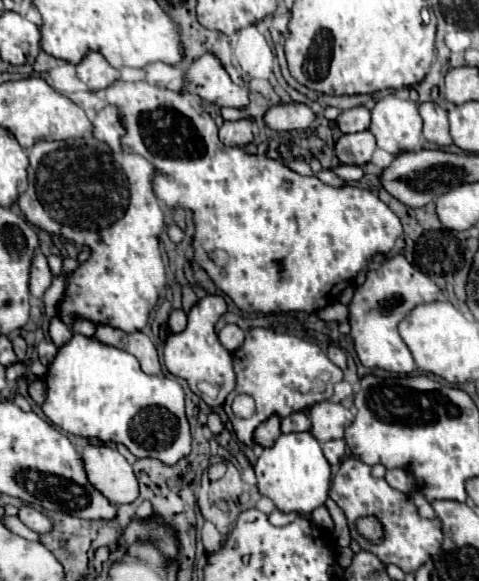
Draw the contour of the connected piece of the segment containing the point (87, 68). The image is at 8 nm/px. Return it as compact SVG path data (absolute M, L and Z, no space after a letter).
M90 52L76 66L76 74L86 84L88 90L104 90L114 80L120 78L120 72L116 68L112 68L100 52Z

